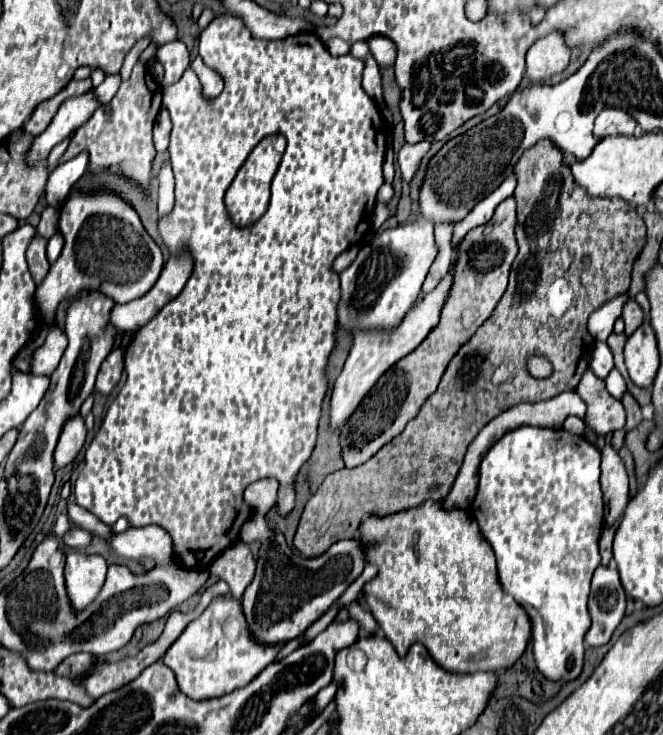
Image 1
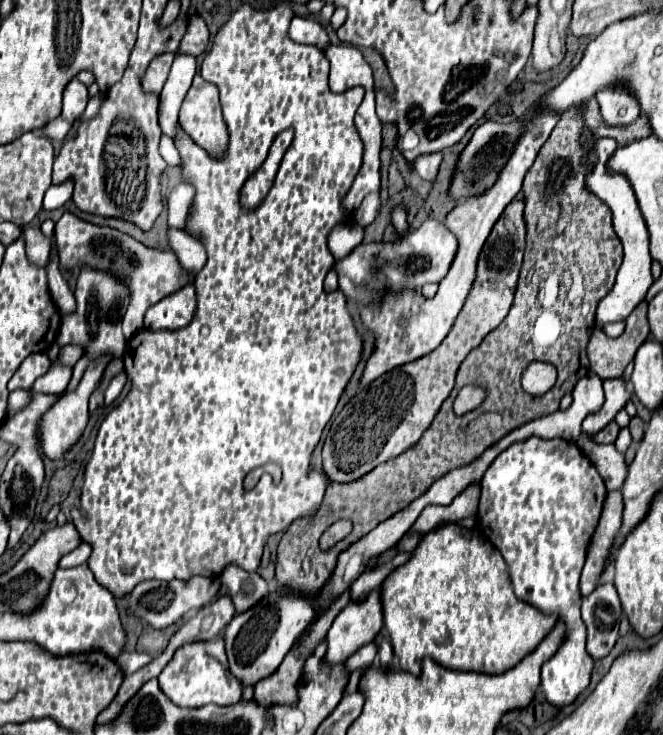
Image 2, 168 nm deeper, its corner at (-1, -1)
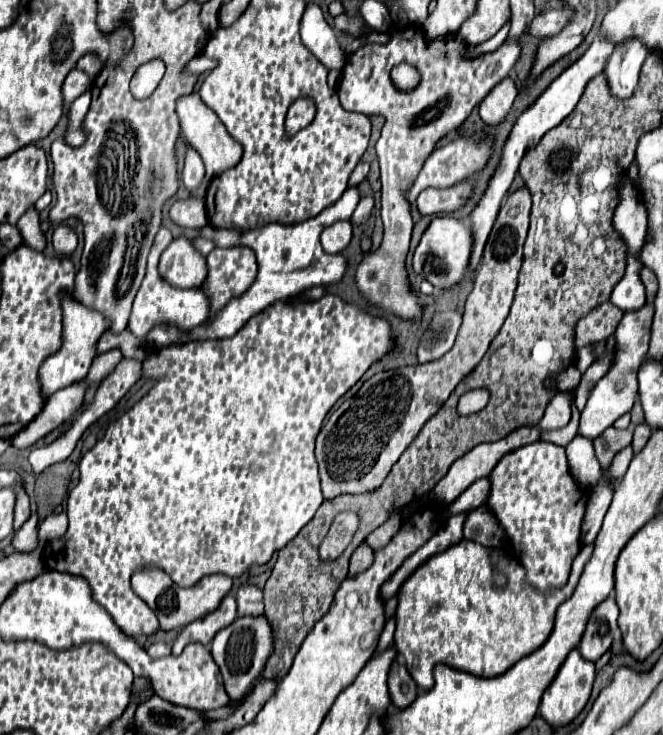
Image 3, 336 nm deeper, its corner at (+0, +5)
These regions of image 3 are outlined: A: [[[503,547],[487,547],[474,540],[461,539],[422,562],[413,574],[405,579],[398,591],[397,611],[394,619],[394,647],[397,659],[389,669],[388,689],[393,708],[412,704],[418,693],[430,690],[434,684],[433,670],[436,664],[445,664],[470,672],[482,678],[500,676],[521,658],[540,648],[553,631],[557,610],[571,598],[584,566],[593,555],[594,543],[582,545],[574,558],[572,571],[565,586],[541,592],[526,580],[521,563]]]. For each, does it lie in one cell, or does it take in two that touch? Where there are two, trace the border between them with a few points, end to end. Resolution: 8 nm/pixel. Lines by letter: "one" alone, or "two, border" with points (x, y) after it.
A: two, border (397, 657), (406, 667), (419, 690)

